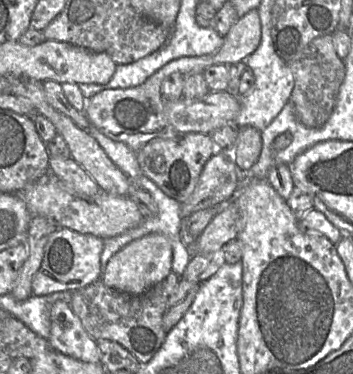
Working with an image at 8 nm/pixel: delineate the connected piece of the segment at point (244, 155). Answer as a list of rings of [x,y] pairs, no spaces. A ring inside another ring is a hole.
[[[253,127],[239,128],[239,134],[232,149],[232,159],[240,171],[246,174],[257,162],[262,150],[261,132]]]

